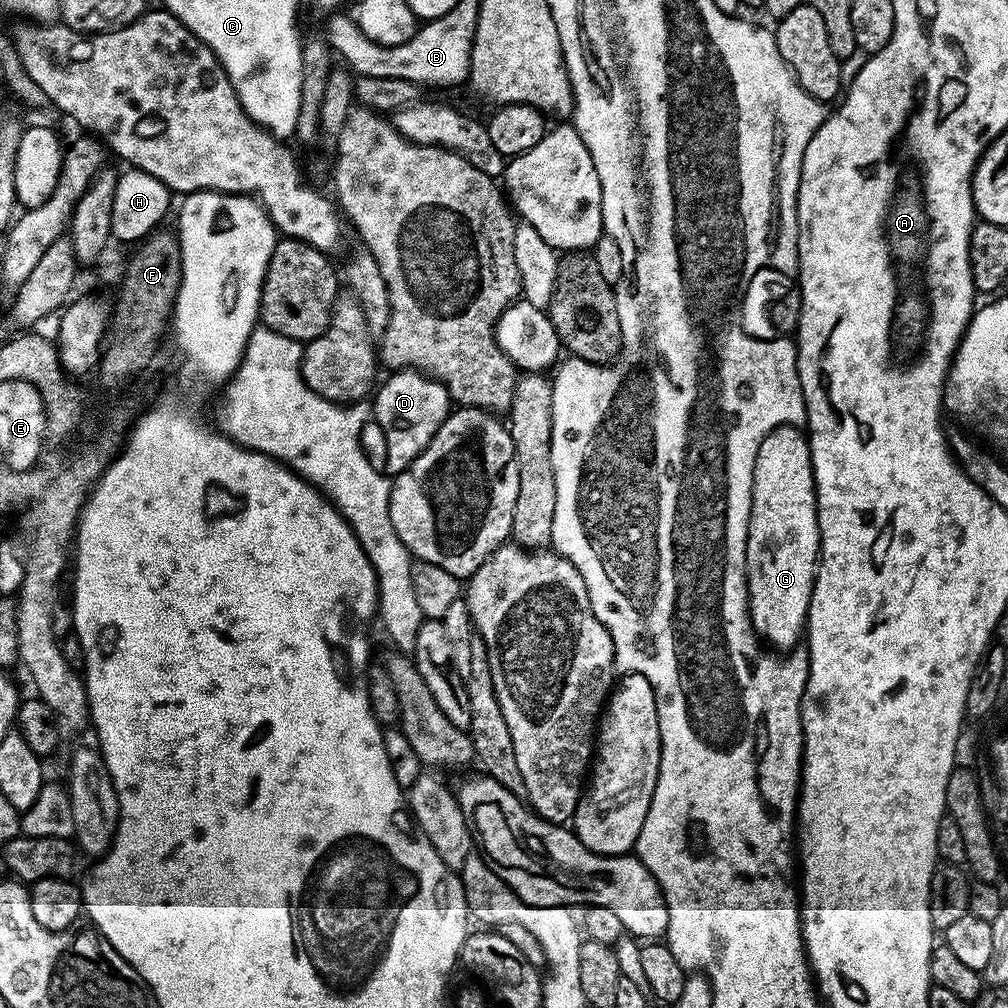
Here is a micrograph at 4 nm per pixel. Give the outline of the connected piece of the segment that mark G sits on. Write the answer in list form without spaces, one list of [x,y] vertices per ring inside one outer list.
[[[796,426],[776,428],[756,451],[746,546],[748,616],[756,635],[773,649],[792,650],[799,645],[796,644],[799,640],[801,643],[819,555],[816,483],[812,477],[812,451],[808,449],[807,435]]]

